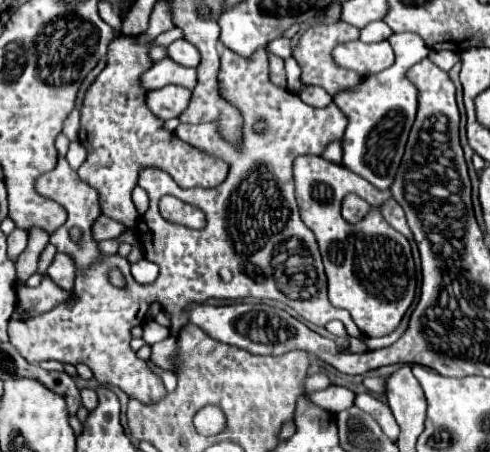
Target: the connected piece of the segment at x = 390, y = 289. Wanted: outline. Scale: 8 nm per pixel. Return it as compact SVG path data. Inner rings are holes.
M299 156L299 158L295 158L293 180L295 180L295 198L297 198L297 204L299 204L299 210L301 210L301 220L305 222L307 228L313 230L317 244L319 244L319 250L321 250L321 256L323 256L331 304L337 306L337 308L349 310L349 314L353 316L353 322L359 326L359 330L365 336L387 336L387 334L391 334L399 326L407 308L411 306L411 302L415 298L415 286L417 286L415 264L413 264L411 246L409 246L407 238L403 234L399 234L397 230L393 230L383 220L383 214L379 214L379 206L383 206L387 202L387 198L391 198L391 192L389 190L385 190L385 192L377 190L365 178L353 174L351 170L347 170L341 164L327 162L321 156ZM347 194L357 194L367 204L371 204L369 214L357 224L349 224L341 216L341 202Z

